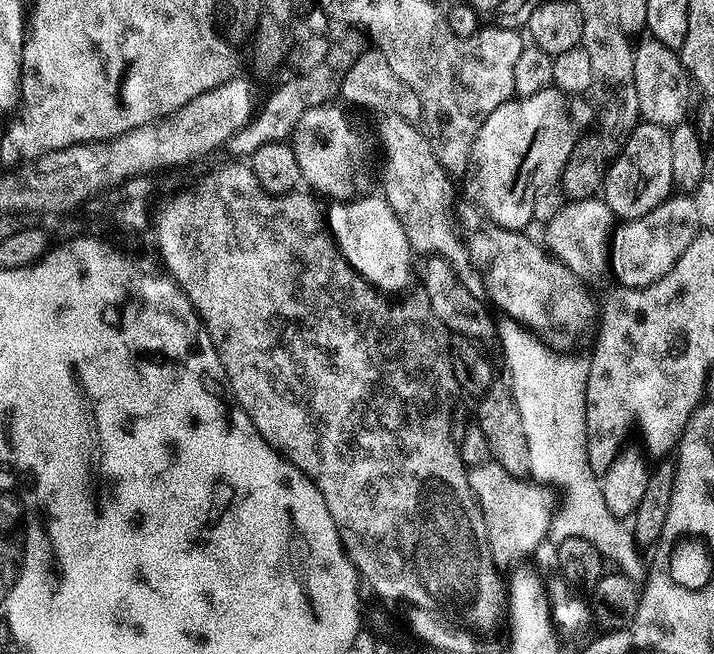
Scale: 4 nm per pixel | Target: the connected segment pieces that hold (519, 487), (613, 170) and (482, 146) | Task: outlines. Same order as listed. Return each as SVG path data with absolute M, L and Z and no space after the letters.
M494 462L471 465L468 468L468 481L482 510L488 545L497 565L511 565L511 560L519 552L532 552L543 542L544 535L550 532L554 512L548 509L545 489L539 483L506 474L506 470Z
M641 122L628 135L620 151L611 157L604 172L602 198L621 221L642 218L642 214L650 214L650 210L673 195L673 178L669 129Z
M553 86L546 90L538 90L538 94L507 100L490 114L490 118L486 118L486 122L482 122L474 138L463 183L465 182L464 188L468 191L467 199L498 226L524 230L527 229L527 224L533 223L535 194L541 183L540 176L560 177L577 140L587 129L584 127L588 124L588 112L576 103L580 102L573 102L567 92L559 92Z

